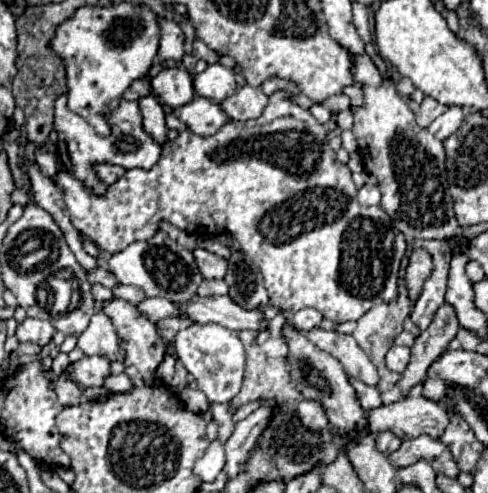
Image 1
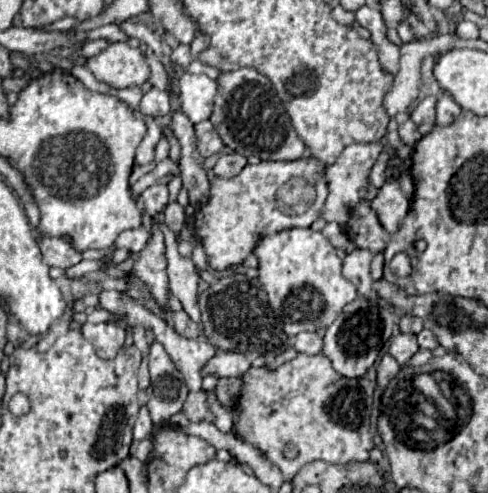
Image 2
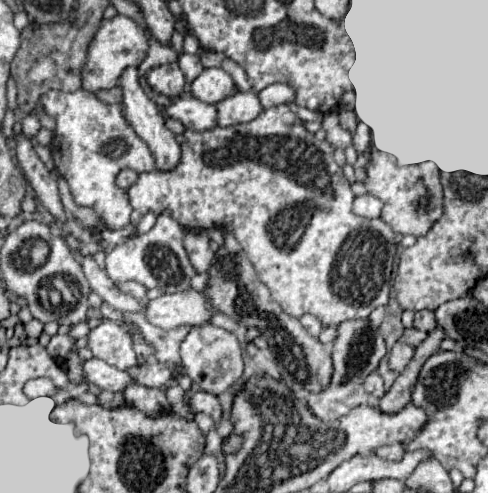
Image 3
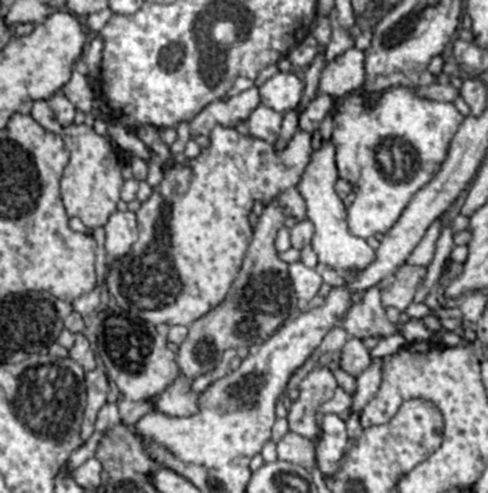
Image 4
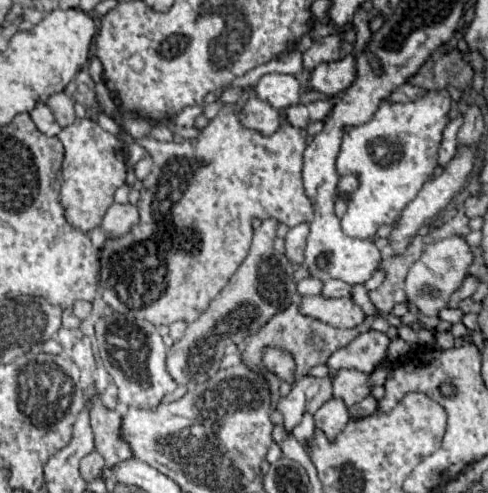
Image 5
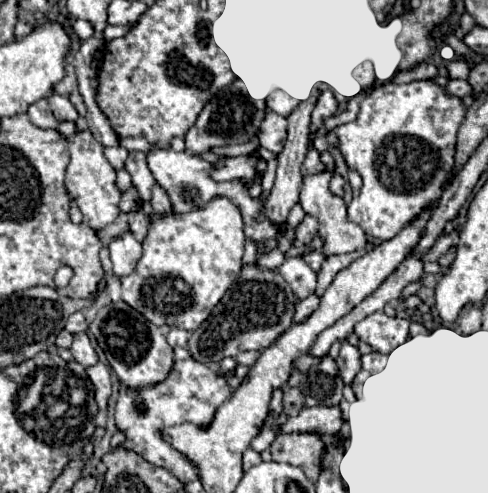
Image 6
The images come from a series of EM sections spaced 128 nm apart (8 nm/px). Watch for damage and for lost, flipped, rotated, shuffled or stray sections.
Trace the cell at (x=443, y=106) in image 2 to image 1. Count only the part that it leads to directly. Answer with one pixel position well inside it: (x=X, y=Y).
(x=443, y=127)

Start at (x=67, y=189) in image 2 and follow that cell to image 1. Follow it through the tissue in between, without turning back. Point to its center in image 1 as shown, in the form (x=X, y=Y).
(x=79, y=148)

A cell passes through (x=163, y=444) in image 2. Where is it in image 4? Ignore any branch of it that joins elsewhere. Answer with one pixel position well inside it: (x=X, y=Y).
(x=292, y=448)

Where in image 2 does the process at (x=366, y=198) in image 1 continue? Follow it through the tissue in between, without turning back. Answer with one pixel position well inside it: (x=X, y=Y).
(x=355, y=268)

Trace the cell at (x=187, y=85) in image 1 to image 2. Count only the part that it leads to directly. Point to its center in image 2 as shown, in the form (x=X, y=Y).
(x=118, y=66)

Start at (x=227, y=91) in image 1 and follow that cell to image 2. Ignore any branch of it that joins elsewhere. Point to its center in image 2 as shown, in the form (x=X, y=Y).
(x=197, y=92)

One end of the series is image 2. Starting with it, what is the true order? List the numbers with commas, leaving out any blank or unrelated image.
2, 6, 4, 5, 3, 1

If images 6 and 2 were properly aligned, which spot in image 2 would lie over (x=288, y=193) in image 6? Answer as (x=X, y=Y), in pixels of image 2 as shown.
(x=199, y=193)

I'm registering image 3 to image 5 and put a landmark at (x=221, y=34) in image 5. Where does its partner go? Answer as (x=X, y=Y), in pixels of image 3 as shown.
(x=266, y=34)

